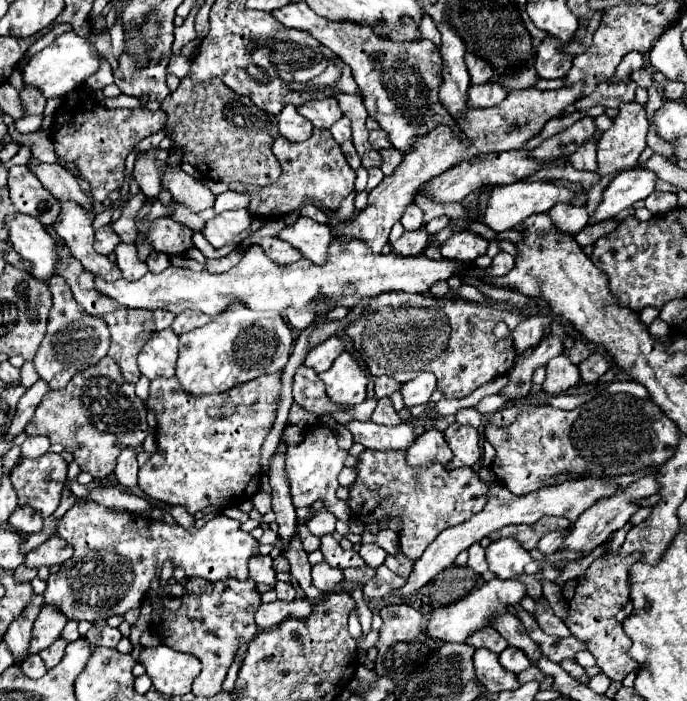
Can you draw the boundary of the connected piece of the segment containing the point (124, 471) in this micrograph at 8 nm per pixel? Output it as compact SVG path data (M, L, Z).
M131 448L123 450L123 454L117 460L117 468L115 468L115 478L123 488L133 488L137 484L137 458L135 452Z

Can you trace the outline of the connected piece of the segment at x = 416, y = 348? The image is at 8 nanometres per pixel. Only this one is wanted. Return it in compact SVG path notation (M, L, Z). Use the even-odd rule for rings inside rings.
M379 294L375 296L361 312L357 320L345 326L343 336L351 338L353 348L359 352L361 360L369 368L373 376L391 376L397 382L407 382L421 372L431 372L437 378L437 390L445 394L445 398L465 398L481 384L491 382L497 376L507 374L513 366L517 352L513 348L513 338L497 338L493 328L499 322L505 322L509 330L513 330L525 314L521 310L501 310L489 304L473 304L465 300L451 300L451 298L435 298L431 294Z

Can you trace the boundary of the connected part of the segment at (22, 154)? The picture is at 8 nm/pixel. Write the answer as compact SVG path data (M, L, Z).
M21 147L20 150L4 166L9 169L14 165L27 165L29 158L32 156L31 151L27 147Z

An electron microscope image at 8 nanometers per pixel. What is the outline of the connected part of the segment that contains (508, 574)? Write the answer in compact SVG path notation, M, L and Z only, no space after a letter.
M503 538L503 540L495 540L487 546L487 562L489 562L489 570L501 578L519 578L523 574L525 564L529 564L533 558L527 550L523 550L519 546L519 542L515 542L513 538Z

